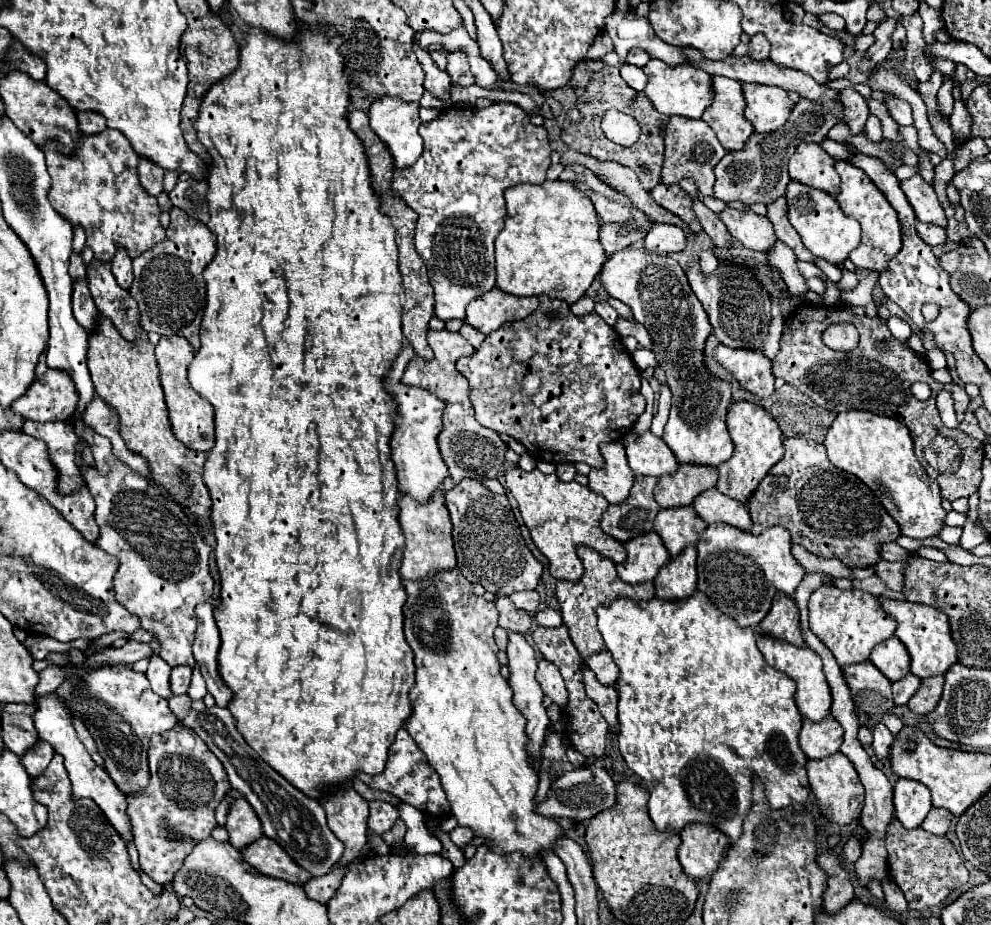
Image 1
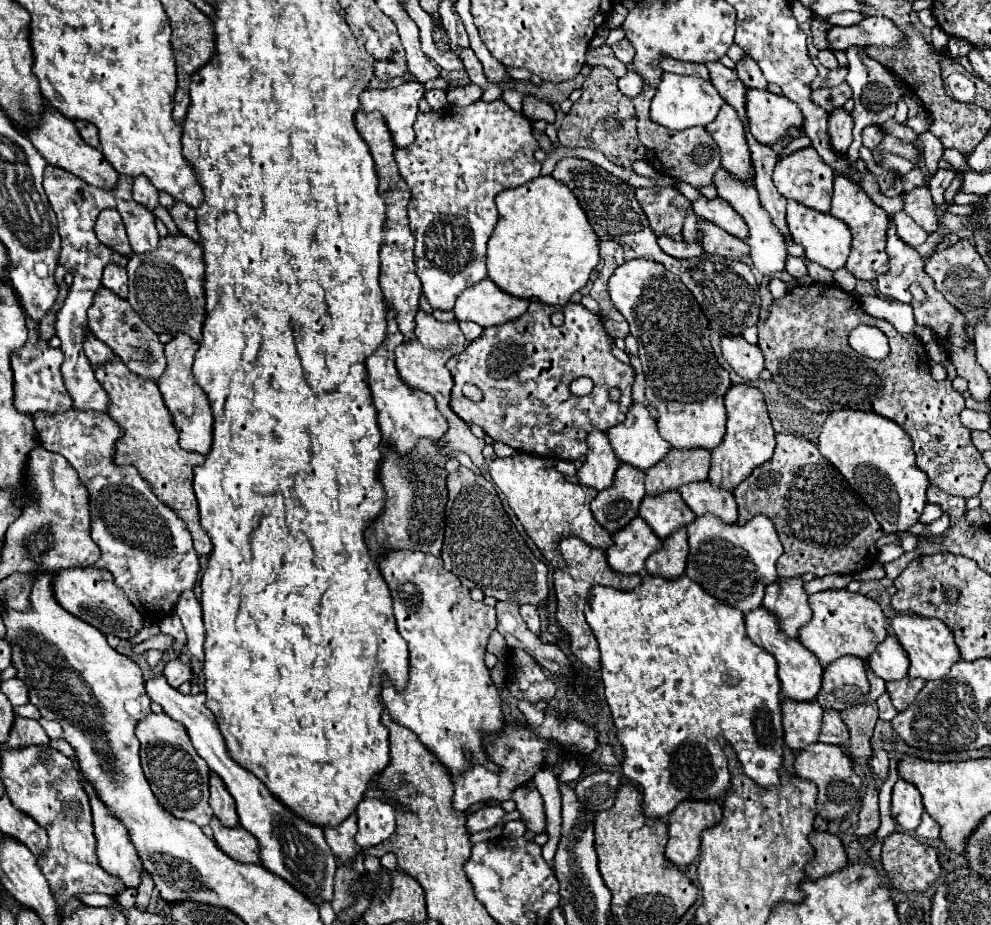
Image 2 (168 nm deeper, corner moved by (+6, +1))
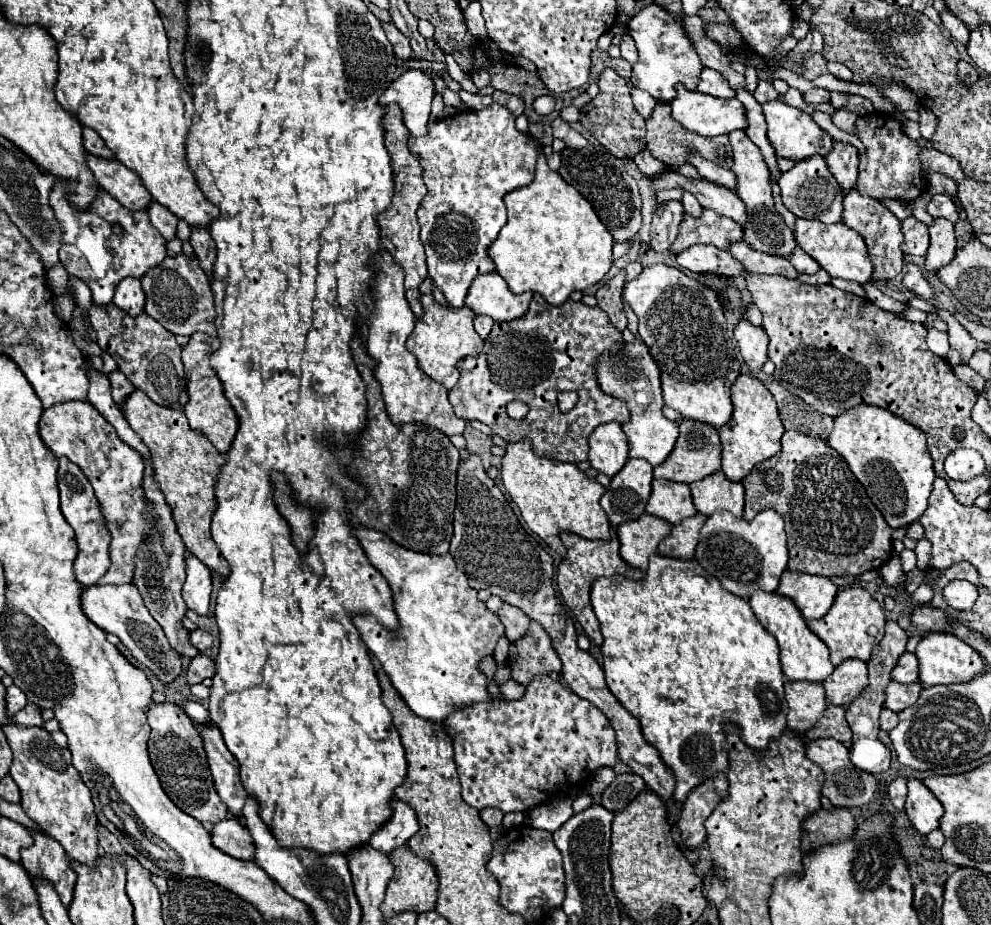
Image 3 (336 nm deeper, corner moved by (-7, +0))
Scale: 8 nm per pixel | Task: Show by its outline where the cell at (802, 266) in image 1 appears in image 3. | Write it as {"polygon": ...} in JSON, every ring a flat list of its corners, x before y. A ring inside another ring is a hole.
{"polygon":[[799,246,793,250,789,260,797,268,797,272,803,272,803,274,815,274,815,272,821,270,821,266,807,252,803,252]]}

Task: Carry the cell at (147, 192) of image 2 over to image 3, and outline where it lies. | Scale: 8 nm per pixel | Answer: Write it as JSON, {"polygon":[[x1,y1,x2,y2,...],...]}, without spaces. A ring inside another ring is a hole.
{"polygon":[[151,202,147,214,151,218,151,224,161,232,161,236,165,240,175,238,175,232,177,232,177,216,173,216,167,208,161,208,157,202]]}

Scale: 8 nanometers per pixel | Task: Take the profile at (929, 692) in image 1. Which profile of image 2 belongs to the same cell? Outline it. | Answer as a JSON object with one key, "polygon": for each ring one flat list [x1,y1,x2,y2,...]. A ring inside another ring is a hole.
{"polygon":[[904,677,900,681,890,681,886,683,886,691,892,697,892,705,896,707,896,711,904,711,908,709,908,705,916,699,916,695,922,691,922,687,926,685,924,679,912,679,912,677]]}

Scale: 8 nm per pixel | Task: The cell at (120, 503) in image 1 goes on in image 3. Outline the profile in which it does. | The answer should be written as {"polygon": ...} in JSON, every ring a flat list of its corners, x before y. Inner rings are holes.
{"polygon":[[65,402,43,410,39,420,39,436,55,458,65,456,83,470,83,474,95,488,97,500,101,502,107,528,113,536,111,540,113,564,96,584,131,584,133,556,141,546,141,540,145,540,145,528,149,528,149,524,145,522,149,504,145,504,141,496,141,480,145,468,141,456,137,456,137,452,133,452,133,448,129,448,127,444,121,444,113,428,109,428,109,424,105,424,105,420,97,416,97,410,85,402]]}

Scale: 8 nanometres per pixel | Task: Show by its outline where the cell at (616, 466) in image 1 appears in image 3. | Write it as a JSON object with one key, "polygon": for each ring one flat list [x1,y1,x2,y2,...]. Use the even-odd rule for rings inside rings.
{"polygon":[[619,422,599,424,589,436,589,462,595,470,615,476,627,462,627,436]]}

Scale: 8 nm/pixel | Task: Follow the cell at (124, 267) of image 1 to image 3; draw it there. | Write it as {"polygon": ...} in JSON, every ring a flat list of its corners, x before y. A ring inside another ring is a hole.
{"polygon":[[133,278,121,280,121,284,115,290,113,304,119,306,121,310,125,310,133,318,143,314,145,312,145,294,141,288,141,280,133,280]]}

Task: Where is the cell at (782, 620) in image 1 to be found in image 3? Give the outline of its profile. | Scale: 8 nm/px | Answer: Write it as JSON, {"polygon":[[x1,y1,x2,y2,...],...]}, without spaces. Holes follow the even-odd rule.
{"polygon":[[785,570,779,578,779,594,791,598,801,610,803,618,819,618,825,616,837,596,837,586,831,578,813,576,807,572]]}

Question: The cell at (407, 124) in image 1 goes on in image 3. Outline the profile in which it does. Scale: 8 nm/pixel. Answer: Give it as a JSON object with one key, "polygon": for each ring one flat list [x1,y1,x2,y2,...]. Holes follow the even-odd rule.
{"polygon":[[407,70,381,94,379,102,397,102,411,136,425,136,433,94,433,80,429,74,423,70]]}

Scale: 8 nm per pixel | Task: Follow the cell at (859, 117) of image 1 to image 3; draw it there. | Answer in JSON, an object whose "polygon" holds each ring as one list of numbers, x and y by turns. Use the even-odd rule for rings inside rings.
{"polygon":[[835,142,825,162,833,178,839,182,839,186,847,194,857,182,857,148,845,142]]}

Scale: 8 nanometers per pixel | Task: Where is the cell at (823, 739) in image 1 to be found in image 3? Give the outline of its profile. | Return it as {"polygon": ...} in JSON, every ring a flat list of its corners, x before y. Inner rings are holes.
{"polygon":[[785,680,785,698,789,704,787,728,799,732,801,736,813,728,813,722,825,712,825,690,823,684,813,682,791,682]]}

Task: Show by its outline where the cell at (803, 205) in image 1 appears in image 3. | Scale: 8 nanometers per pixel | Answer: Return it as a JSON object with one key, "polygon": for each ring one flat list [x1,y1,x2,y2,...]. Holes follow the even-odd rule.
{"polygon":[[797,218,795,222,795,240,797,244,813,258,821,264,823,270,829,272,831,278,843,278,843,280,853,280,857,284,869,284,871,274,873,274,873,264,869,260,865,242,861,240,861,236,857,236,857,232,845,228,843,222,839,224,821,224,819,220,805,220,805,218]]}

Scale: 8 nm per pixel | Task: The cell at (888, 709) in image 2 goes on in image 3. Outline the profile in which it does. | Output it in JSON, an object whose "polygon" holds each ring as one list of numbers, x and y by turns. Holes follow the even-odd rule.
{"polygon":[[883,708,881,714,879,714,879,728,889,732,889,728,895,728,895,726,897,726,897,714,889,712,887,708]]}

